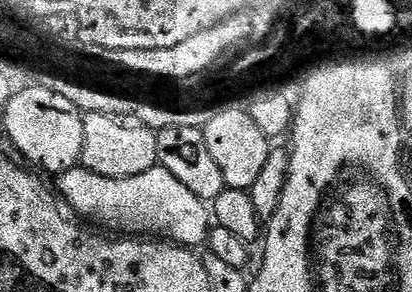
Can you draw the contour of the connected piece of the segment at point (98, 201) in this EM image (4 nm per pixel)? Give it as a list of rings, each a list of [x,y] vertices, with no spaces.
[[[76,166],[62,173],[58,180],[58,195],[76,217],[84,216],[95,224],[104,224],[115,234],[162,238],[195,250],[198,244],[206,245],[207,234],[213,227],[213,216],[205,201],[197,198],[193,190],[181,186],[169,170],[158,166],[129,178],[105,178],[101,174],[93,174],[88,168]]]

